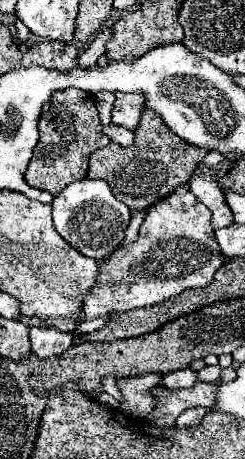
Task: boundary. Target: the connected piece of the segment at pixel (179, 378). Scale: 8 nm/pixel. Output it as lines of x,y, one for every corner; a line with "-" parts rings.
190,367
186,369
178,369
178,371
170,371
166,375
162,375
162,387
166,389
184,389
184,387
192,387
196,383
196,371
192,371

